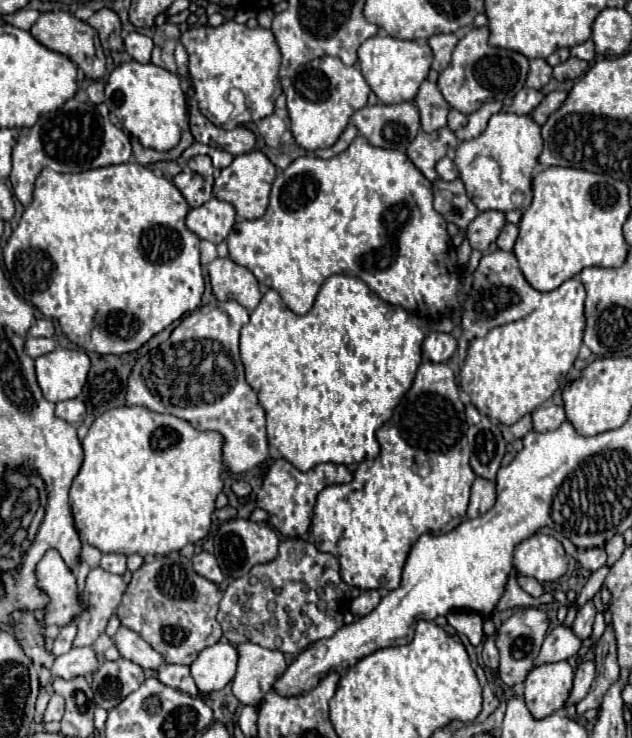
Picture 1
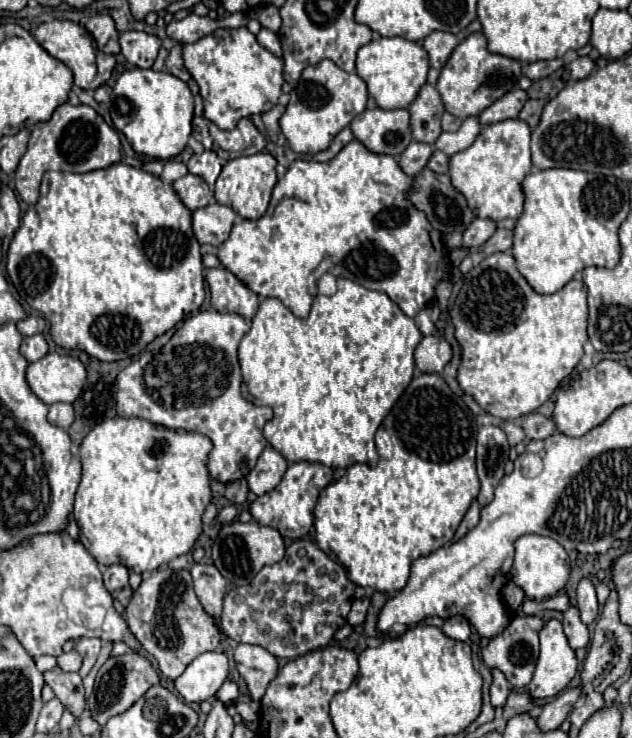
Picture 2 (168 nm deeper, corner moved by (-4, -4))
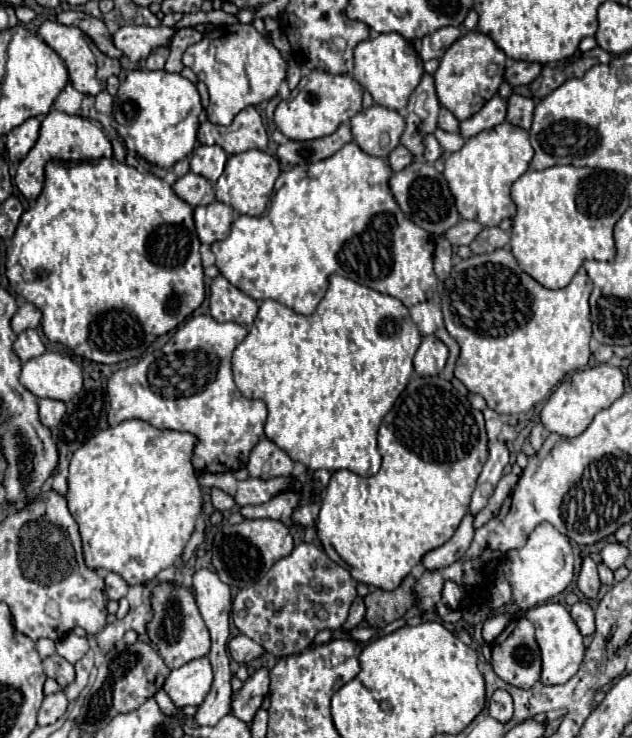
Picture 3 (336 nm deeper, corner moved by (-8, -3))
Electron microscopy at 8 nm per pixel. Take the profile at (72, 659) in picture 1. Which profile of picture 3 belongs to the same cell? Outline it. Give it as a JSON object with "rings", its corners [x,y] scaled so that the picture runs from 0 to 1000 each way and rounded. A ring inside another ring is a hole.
{"rings":[[[116,855],[106,858],[106,863],[100,863],[100,869],[90,869],[90,888],[97,888],[100,893],[106,893],[109,898],[122,898],[141,879],[141,869],[138,863],[122,863]]]}

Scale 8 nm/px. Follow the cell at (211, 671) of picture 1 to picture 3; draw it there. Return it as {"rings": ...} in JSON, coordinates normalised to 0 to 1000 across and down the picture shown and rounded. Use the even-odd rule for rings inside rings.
{"rings":[[[315,890],[296,901],[274,907],[258,934],[280,958],[318,955],[337,925],[337,907],[331,890]]]}

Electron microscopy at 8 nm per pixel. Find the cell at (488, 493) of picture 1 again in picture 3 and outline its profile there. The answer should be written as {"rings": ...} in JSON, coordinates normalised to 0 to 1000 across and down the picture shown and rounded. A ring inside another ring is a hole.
{"rings":[[[739,695],[733,701],[729,711],[723,714],[720,725],[704,738],[685,744],[682,749],[676,749],[669,755],[669,766],[685,774],[685,771],[698,771],[698,768],[720,763],[742,744],[742,738],[748,733],[748,703],[752,701],[745,695]]]}

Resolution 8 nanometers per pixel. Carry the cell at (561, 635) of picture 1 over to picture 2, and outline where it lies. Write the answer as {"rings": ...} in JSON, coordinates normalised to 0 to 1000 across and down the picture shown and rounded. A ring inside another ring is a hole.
{"rings":[[[903,821],[894,832],[891,832],[891,854],[894,862],[900,864],[900,873],[907,881],[922,878],[932,873],[932,854],[929,848],[919,843],[916,837],[916,827],[910,821]]]}

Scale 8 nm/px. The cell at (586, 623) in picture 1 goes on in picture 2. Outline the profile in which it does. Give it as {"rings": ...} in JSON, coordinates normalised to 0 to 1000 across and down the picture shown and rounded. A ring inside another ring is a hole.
{"rings":[[[922,783],[913,794],[913,824],[919,829],[919,840],[926,846],[935,846],[945,832],[948,832],[948,824],[945,824],[945,808],[941,808],[941,794],[932,783]]]}

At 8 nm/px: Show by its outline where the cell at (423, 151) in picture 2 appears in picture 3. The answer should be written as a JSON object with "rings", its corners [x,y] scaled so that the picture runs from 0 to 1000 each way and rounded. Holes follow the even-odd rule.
{"rings":[[[628,196],[628,202],[622,202],[619,210],[616,210],[616,224],[619,224],[622,232],[638,232],[653,218],[657,218],[653,207],[647,207],[638,196]]]}

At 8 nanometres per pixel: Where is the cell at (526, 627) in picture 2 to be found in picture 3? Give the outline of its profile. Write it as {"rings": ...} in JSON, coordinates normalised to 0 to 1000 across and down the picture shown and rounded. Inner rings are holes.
{"rings":[[[828,836],[812,839],[796,852],[796,858],[777,871],[777,879],[780,879],[777,904],[796,923],[802,923],[802,925],[809,925],[815,931],[824,931],[824,934],[837,934],[853,923],[853,915],[856,915],[856,882],[853,882],[853,874],[847,869],[847,850],[834,839],[828,839]]]}

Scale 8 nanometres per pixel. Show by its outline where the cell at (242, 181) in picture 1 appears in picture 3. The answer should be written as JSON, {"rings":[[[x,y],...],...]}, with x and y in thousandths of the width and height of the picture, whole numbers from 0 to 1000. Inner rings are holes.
{"rings":[[[388,205],[378,210],[369,210],[356,221],[356,232],[347,240],[340,259],[343,259],[343,272],[369,280],[381,291],[397,291],[407,294],[422,283],[422,275],[432,262],[432,248],[441,240],[441,218],[438,213],[419,207],[419,205]]]}

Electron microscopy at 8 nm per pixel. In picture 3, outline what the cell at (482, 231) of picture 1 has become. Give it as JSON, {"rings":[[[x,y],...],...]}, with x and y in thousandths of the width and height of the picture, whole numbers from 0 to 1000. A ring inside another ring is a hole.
{"rings":[[[726,299],[726,305],[720,305],[720,310],[710,310],[704,316],[704,321],[714,327],[714,332],[726,335],[726,332],[742,332],[767,308],[755,299]]]}

